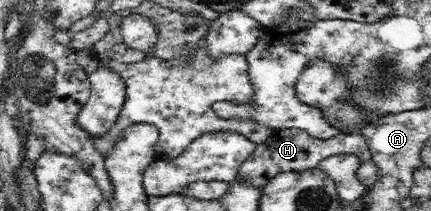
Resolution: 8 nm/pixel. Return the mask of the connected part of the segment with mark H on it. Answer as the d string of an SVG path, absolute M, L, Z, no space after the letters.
M283 128L276 130L268 139L258 144L253 154L239 167L239 179L257 188L263 188L279 173L311 170L320 166L320 162L327 157L351 154L359 159L359 166L355 170L355 177L366 187L373 186L377 181L377 165L373 163L371 151L361 131L339 133L328 139L318 139L307 131L296 128Z

